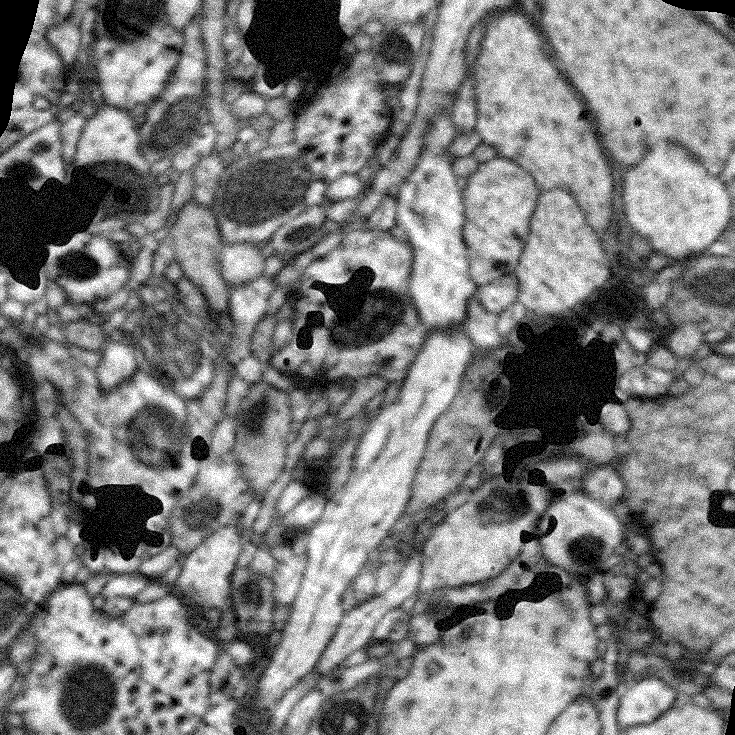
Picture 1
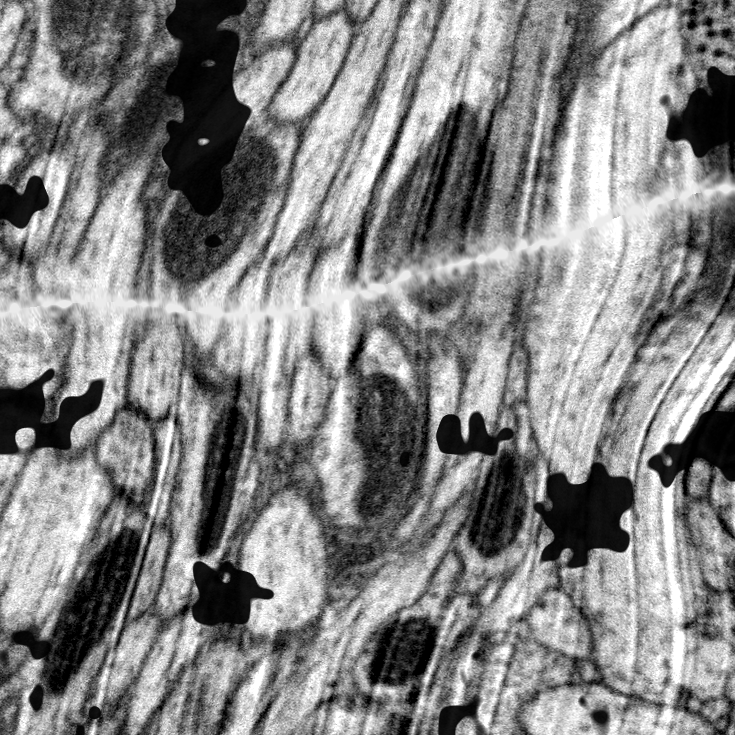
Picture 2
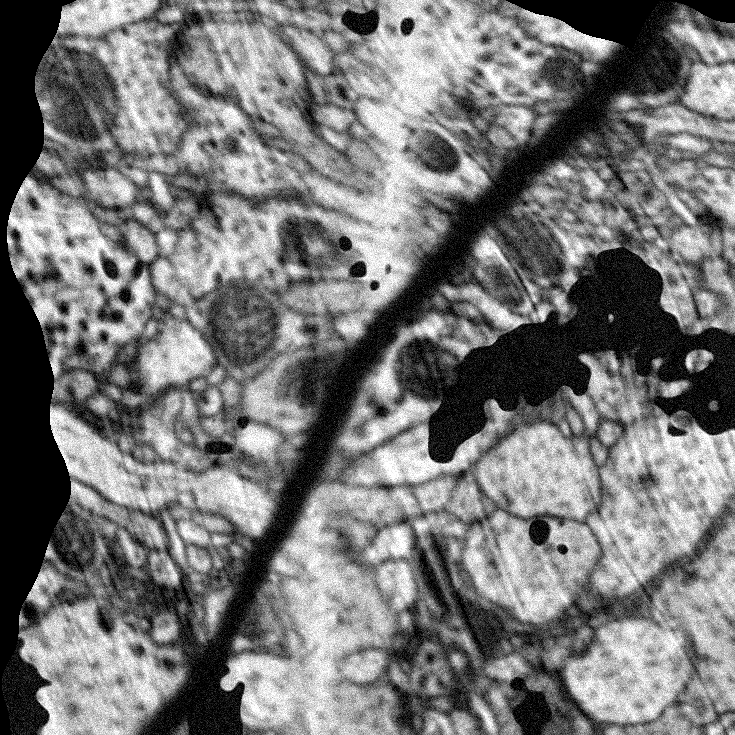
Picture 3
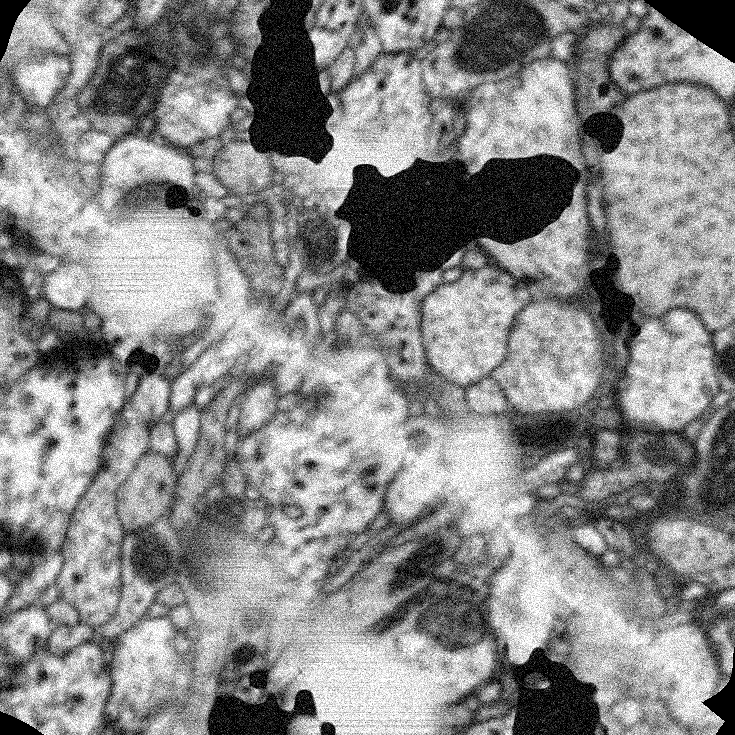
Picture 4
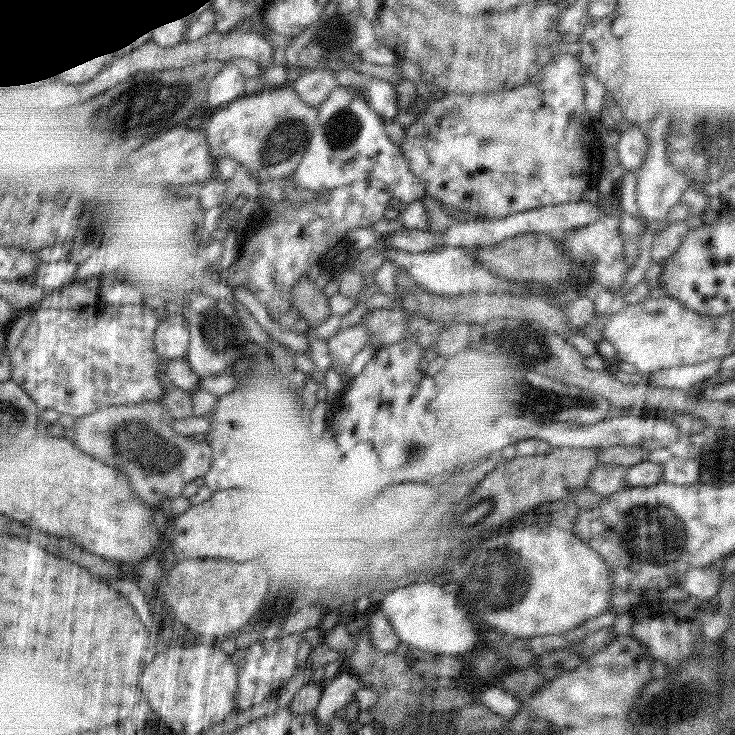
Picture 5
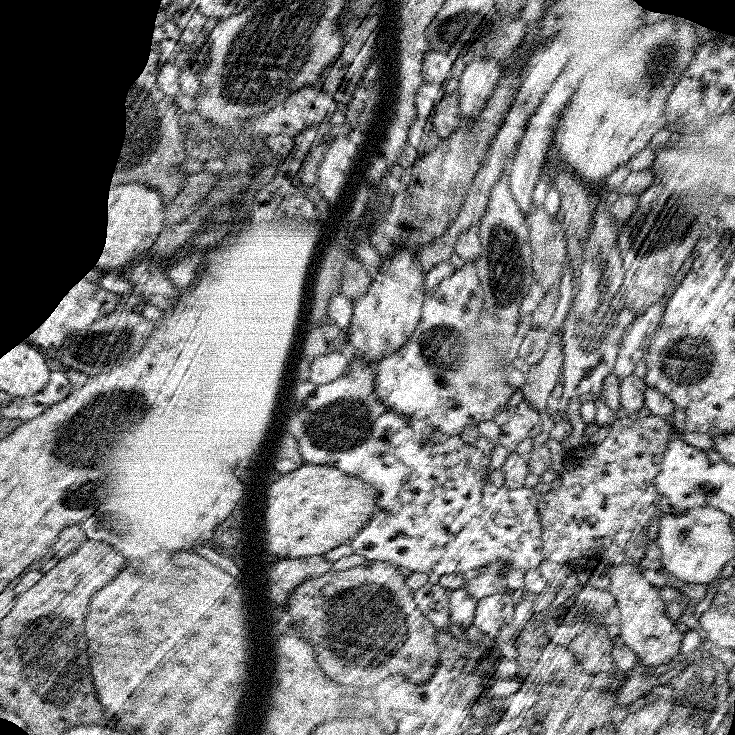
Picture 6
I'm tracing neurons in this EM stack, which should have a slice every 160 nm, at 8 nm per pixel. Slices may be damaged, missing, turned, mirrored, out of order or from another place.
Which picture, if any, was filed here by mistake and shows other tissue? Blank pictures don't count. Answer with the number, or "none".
2

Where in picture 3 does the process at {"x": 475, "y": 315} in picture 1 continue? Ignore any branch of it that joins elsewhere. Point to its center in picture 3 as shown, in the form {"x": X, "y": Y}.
{"x": 394, "y": 541}

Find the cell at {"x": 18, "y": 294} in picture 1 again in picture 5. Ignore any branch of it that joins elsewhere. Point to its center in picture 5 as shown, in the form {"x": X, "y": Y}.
{"x": 382, "y": 95}

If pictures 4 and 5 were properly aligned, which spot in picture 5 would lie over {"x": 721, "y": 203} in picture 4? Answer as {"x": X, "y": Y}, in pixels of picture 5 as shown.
{"x": 27, "y": 654}

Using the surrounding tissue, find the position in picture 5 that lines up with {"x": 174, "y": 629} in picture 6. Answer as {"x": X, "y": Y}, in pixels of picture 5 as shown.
{"x": 78, "y": 652}

